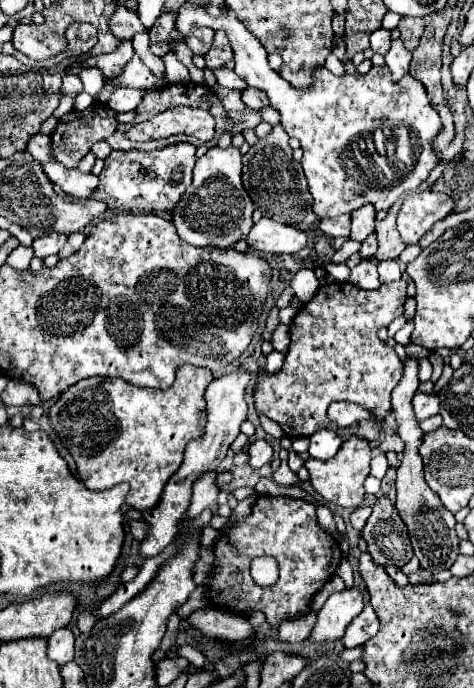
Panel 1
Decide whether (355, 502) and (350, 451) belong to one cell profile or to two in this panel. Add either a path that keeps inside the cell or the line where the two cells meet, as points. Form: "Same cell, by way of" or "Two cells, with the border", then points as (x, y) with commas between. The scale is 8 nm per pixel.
Same cell, by way of (352, 487)

